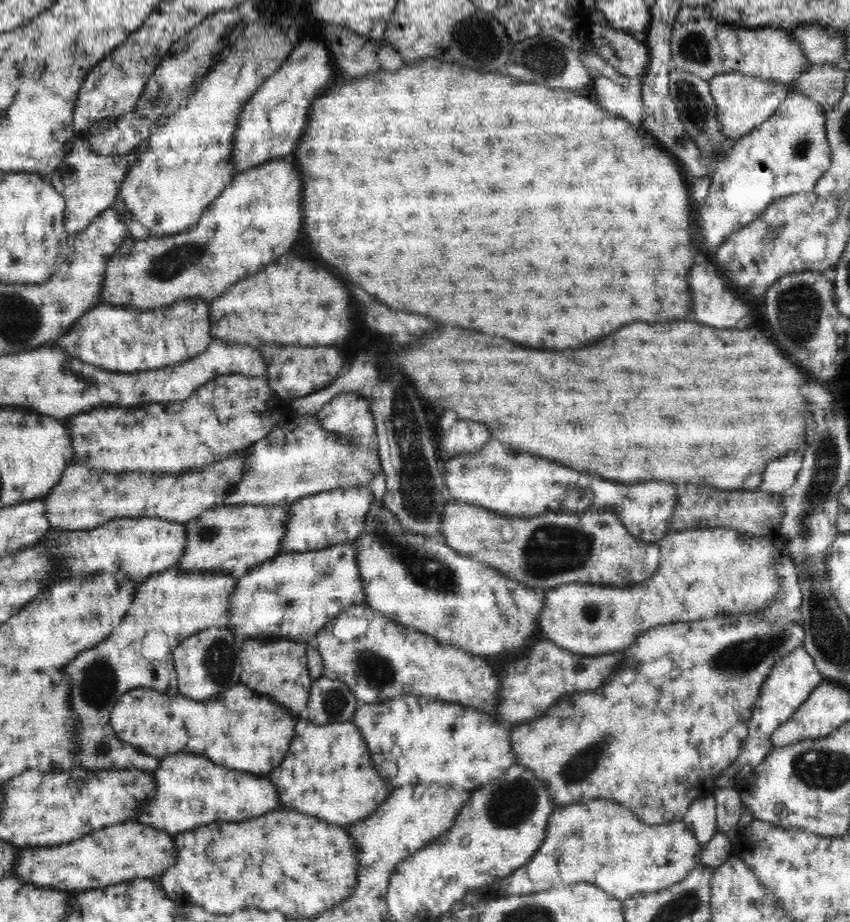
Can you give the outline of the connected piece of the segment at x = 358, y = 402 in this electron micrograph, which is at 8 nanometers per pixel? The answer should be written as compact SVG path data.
M358 393L337 394L314 417L320 419L324 429L340 435L344 441L366 447L376 442L375 424L368 399Z

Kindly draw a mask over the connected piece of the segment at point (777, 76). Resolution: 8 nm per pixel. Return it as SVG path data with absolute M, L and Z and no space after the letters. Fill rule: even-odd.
M742 27L737 28L737 31L742 58L740 60L728 58L728 61L734 61L732 72L758 77L765 81L780 82L790 87L800 74L804 74L808 70L810 62L802 53L800 45L796 43L796 39L790 31L775 27L760 27L758 29Z

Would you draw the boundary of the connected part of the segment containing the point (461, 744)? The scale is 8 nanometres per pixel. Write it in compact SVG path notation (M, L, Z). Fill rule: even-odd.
M404 693L400 698L358 706L352 722L363 734L376 771L392 788L422 782L448 784L472 792L504 776L515 763L510 730L490 715L459 703Z

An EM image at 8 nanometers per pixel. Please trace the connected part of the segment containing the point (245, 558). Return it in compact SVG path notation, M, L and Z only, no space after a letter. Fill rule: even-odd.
M222 504L186 524L186 550L178 567L242 578L252 567L274 558L288 526L288 506L226 506Z

